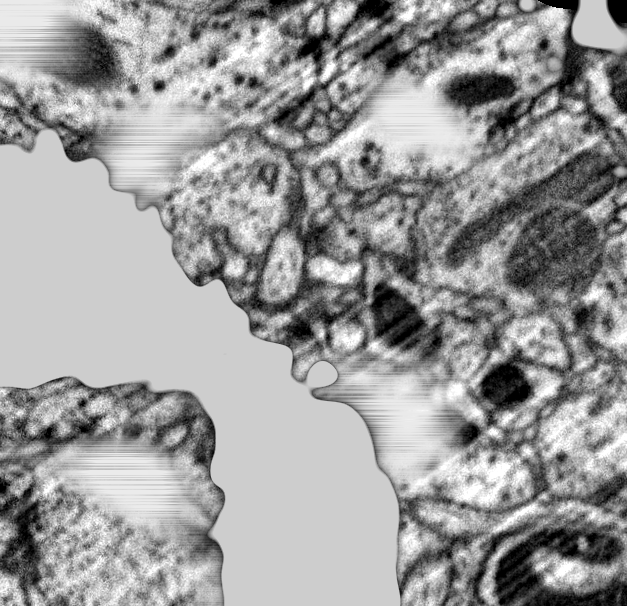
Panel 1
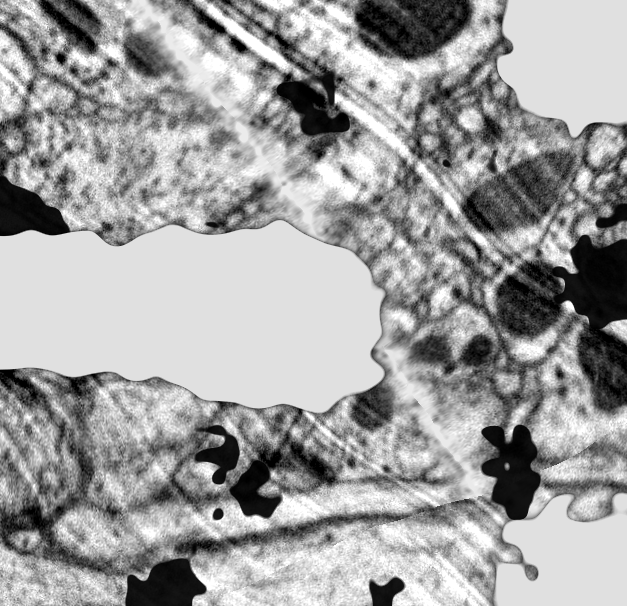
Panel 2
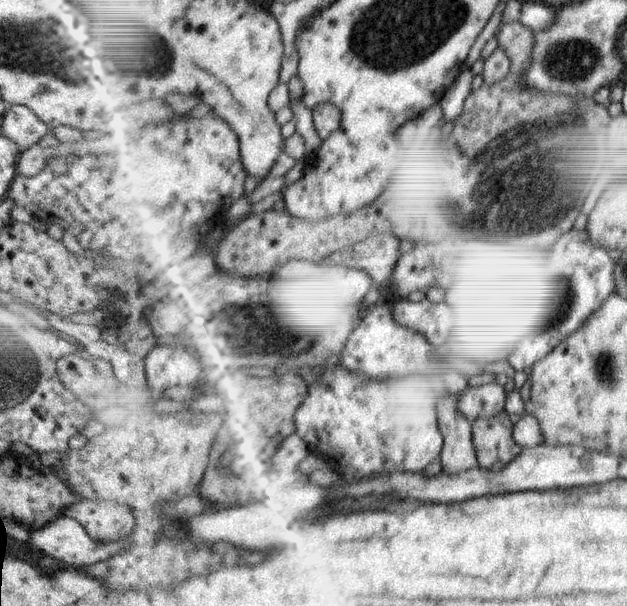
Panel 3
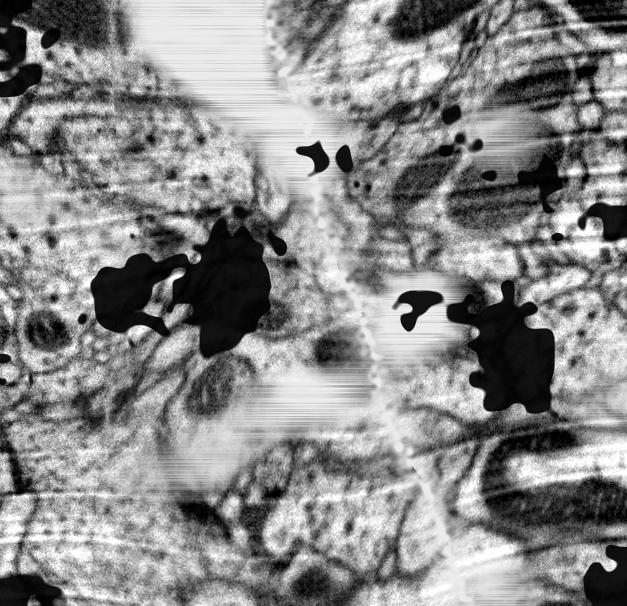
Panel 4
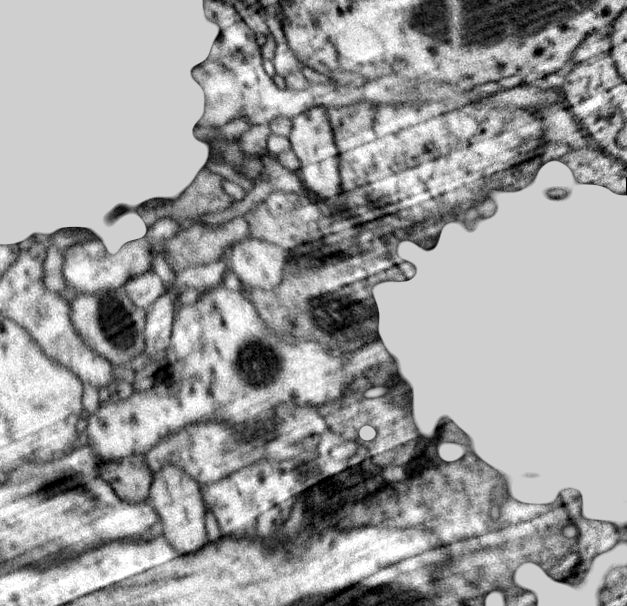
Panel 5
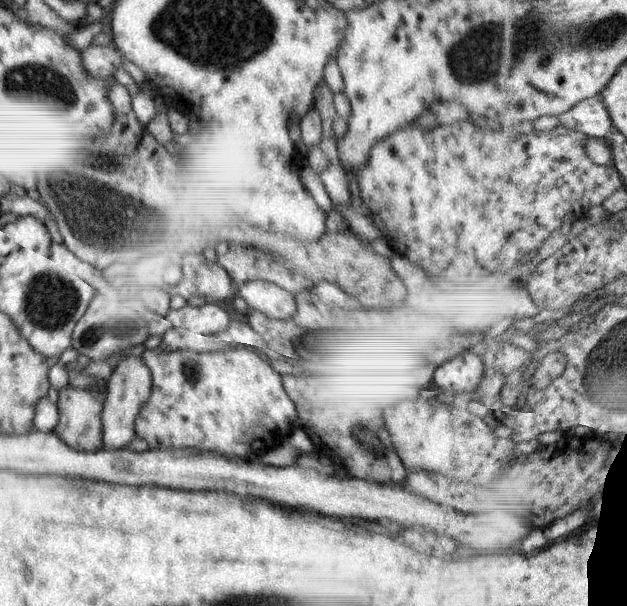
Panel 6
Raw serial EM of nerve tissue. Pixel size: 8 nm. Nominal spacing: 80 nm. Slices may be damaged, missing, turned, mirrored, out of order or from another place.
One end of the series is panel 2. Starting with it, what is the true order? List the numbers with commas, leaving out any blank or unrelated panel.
2, 6, 3, 5, 4, 1

